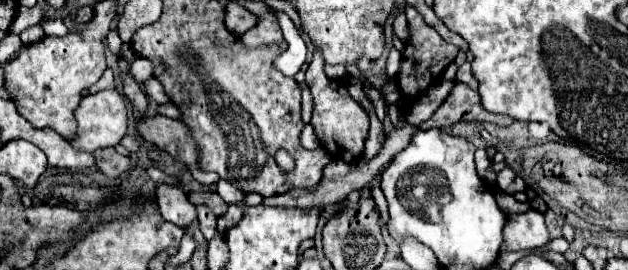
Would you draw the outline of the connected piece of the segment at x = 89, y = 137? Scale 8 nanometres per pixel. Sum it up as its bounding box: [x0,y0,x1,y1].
[68,90,126,152]

